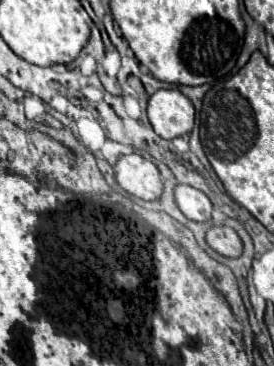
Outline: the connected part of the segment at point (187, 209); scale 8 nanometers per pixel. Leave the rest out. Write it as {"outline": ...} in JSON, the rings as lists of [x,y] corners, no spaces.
{"outline":[[[179,184],[175,188],[175,200],[177,200],[177,206],[181,208],[181,212],[189,220],[195,220],[195,222],[209,222],[211,220],[213,204],[201,190],[197,190],[193,186]]]}

